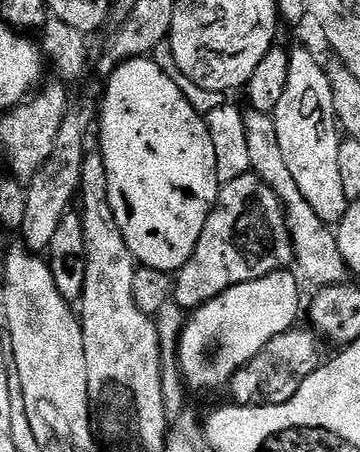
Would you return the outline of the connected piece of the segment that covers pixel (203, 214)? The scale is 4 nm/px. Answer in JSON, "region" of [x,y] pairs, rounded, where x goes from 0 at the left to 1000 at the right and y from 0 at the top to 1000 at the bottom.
{"region":[[[403,126],[397,131],[353,131],[347,139],[336,139],[325,148],[322,159],[311,166],[297,168],[294,184],[300,195],[292,190],[283,201],[283,226],[272,248],[272,299],[278,290],[278,319],[272,319],[272,332],[278,345],[294,356],[294,409],[300,412],[300,442],[306,445],[306,462],[317,462],[317,489],[328,489],[328,507],[339,507],[339,524],[350,524],[350,542],[361,551],[361,560],[378,573],[381,584],[414,591],[431,600],[461,600],[469,604],[497,602],[503,591],[517,586],[517,577],[528,577],[528,569],[539,560],[539,551],[550,542],[550,524],[561,524],[561,507],[572,498],[572,489],[583,480],[583,471],[600,460],[600,438],[611,434],[614,407],[606,400],[606,347],[594,338],[594,312],[583,312],[583,285],[578,283],[575,261],[564,252],[542,246],[539,235],[528,232],[528,223],[506,206],[506,197],[489,186],[486,173],[478,173],[461,159],[439,148],[422,126]]]}

